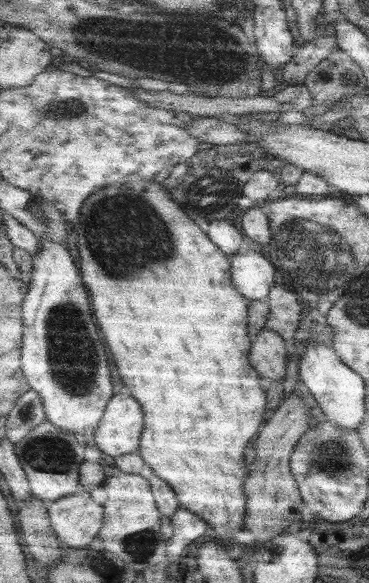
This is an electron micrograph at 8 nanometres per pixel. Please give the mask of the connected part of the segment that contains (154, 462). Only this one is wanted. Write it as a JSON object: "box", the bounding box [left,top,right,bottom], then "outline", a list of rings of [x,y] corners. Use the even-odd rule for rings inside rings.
{"box":[74,181,266,545],"outline":[[[144,181],[134,183],[130,187],[130,203],[128,203],[126,189],[120,189],[120,187],[100,189],[94,195],[88,195],[88,199],[84,199],[80,209],[82,209],[80,217],[76,219],[78,225],[74,227],[74,229],[78,229],[76,247],[78,247],[78,255],[80,255],[78,257],[80,259],[80,277],[82,277],[84,289],[90,297],[90,309],[94,313],[96,327],[98,327],[100,335],[104,337],[108,353],[116,365],[118,377],[142,409],[142,433],[140,433],[140,443],[138,443],[138,455],[142,457],[144,465],[148,465],[152,475],[156,475],[158,479],[168,483],[168,487],[172,487],[174,497],[178,501],[178,509],[192,511],[192,515],[196,515],[198,519],[202,519],[208,525],[208,529],[212,533],[210,541],[220,543],[220,545],[226,541],[232,543],[232,539],[230,539],[232,533],[244,531],[246,495],[244,495],[242,487],[244,487],[244,481],[248,479],[248,473],[252,471],[244,463],[244,449],[246,449],[248,441],[258,435],[258,427],[260,427],[262,415],[266,411],[266,395],[258,385],[260,375],[248,365],[248,353],[252,347],[252,337],[248,335],[248,329],[246,329],[248,303],[244,303],[244,299],[234,291],[234,287],[230,283],[230,261],[226,259],[226,255],[222,251],[218,251],[218,247],[210,239],[206,239],[206,235],[202,231],[196,229],[196,225],[180,211],[180,207],[176,203],[172,203],[172,199],[168,199],[168,195],[156,183],[144,183]]]}

